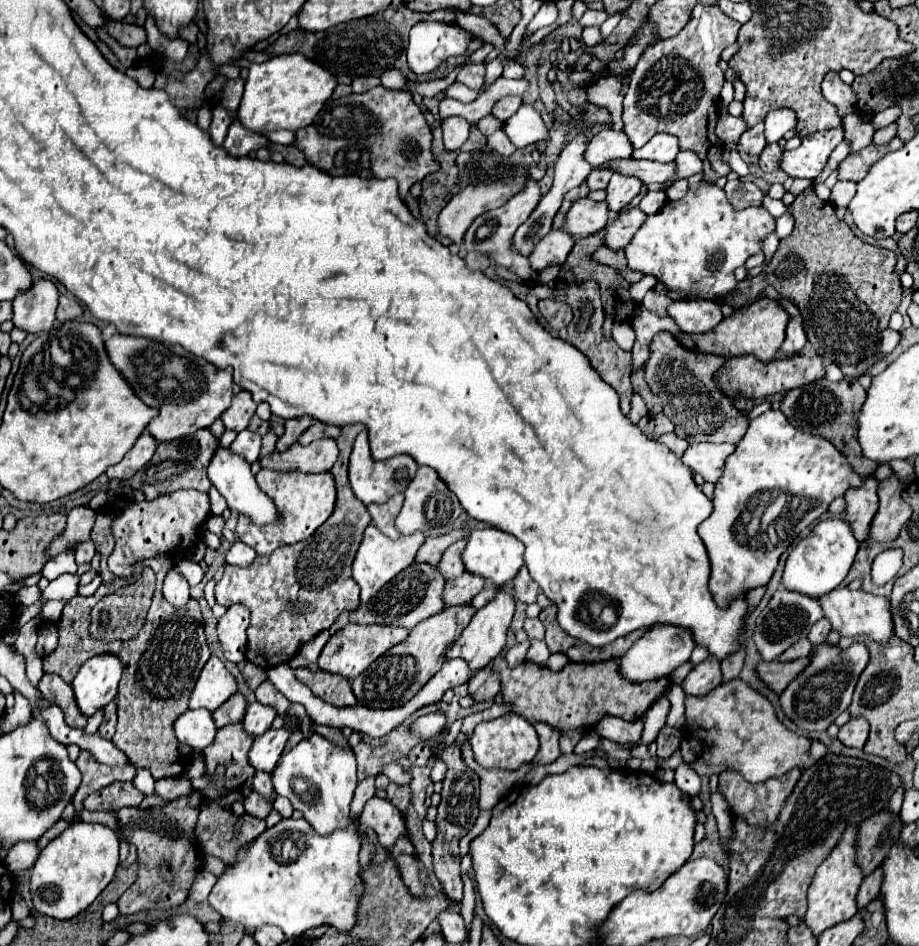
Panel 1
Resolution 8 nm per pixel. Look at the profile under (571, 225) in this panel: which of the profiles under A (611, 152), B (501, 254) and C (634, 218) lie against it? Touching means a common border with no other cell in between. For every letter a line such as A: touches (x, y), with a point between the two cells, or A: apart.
A: apart
B: apart
C: touches (607, 221)

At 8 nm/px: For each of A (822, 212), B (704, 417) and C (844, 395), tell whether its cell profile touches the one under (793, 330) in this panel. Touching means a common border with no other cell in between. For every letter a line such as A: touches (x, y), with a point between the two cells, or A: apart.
A: touches (804, 330)
B: apart
C: apart

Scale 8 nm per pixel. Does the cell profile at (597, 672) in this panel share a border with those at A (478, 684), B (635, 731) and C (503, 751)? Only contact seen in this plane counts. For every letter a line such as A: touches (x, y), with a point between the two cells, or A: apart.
A: touches (497, 676)
B: touches (617, 717)
C: touches (522, 717)

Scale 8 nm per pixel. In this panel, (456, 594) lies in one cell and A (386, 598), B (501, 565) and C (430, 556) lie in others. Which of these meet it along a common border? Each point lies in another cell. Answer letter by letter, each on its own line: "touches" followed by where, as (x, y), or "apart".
A: touches (441, 595)
B: touches (475, 575)
C: apart

